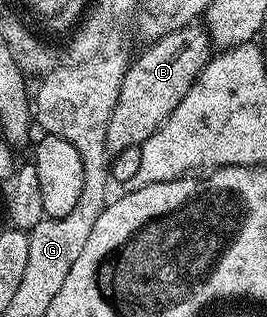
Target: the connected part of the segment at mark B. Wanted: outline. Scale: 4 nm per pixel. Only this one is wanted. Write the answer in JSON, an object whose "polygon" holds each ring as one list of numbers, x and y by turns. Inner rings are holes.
{"polygon":[[193,23,170,31,165,37,155,38,149,45,152,45,149,49,138,53,132,64,128,66,125,78,122,79,118,101,112,111,107,129,107,149,112,155,121,153,126,147,141,146,146,139,150,139,150,135,154,135,154,131,158,131,158,127,162,127,162,123,166,123,166,119,172,114,174,107,178,107,178,103,182,103,182,99,186,99,186,91,190,91,190,87,198,79,198,75,214,55,214,46,208,37,208,30,200,23]]}

